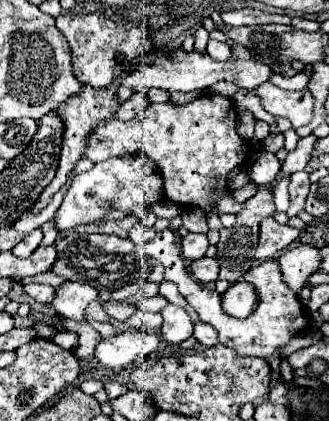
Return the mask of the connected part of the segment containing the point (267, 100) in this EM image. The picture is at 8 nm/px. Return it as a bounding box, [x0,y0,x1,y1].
[255,83,313,129]

